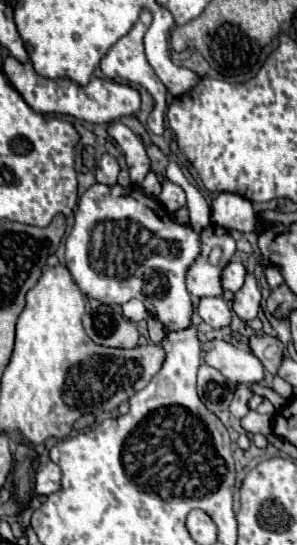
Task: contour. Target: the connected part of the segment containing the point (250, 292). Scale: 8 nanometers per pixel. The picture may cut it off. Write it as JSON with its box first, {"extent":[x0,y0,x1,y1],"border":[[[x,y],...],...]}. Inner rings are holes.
{"extent":[234,273,260,321],"border":[[[252,273],[246,275],[244,287],[234,295],[234,313],[244,321],[252,321],[258,317],[260,311],[260,289]]]}

